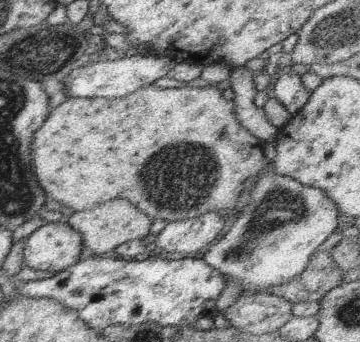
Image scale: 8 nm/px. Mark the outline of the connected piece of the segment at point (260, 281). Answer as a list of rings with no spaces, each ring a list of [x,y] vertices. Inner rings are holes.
[[[272,167],[261,169],[258,177],[251,191],[247,192],[247,205],[243,207],[237,221],[232,223],[229,232],[225,233],[223,239],[219,239],[202,258],[207,265],[220,271],[226,279],[241,283],[241,291],[247,294],[265,292],[273,285],[287,283],[301,275],[317,247],[338,227],[339,217],[342,215],[339,213],[339,207],[325,195],[325,191],[317,187],[307,187],[295,181],[293,177],[276,174]]]

